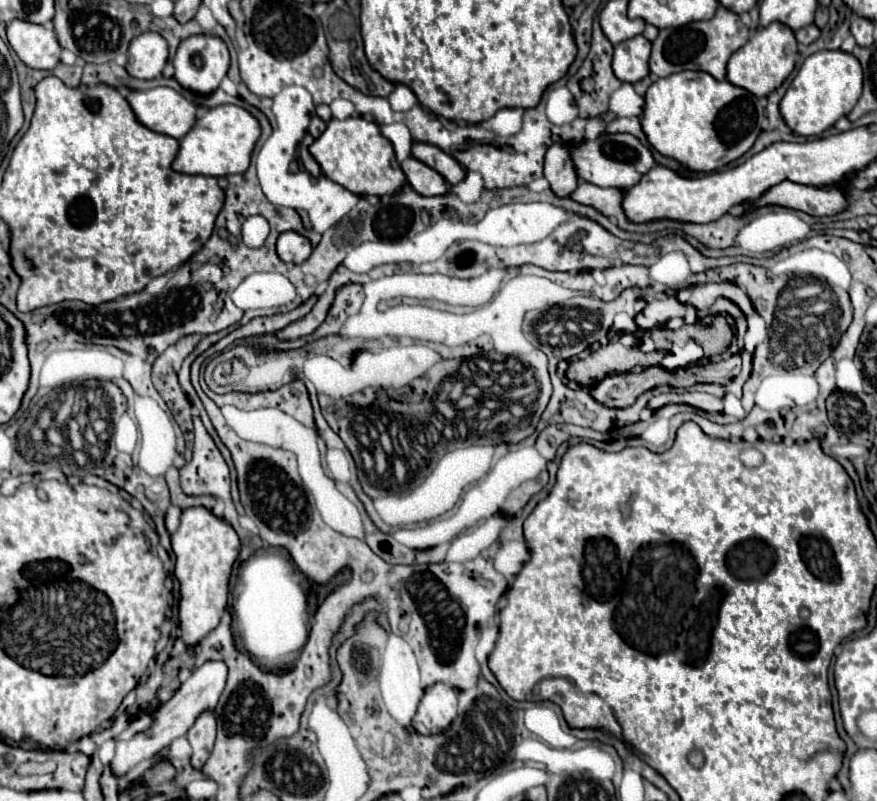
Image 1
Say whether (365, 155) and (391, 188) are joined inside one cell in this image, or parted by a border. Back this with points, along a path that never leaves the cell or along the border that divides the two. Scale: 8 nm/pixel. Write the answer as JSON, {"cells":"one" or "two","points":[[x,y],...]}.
{"cells":"one","points":[[377,171]]}

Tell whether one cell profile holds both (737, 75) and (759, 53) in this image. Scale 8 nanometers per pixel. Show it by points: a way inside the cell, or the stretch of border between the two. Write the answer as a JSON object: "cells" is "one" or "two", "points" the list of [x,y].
{"cells":"one","points":[[740,58]]}

